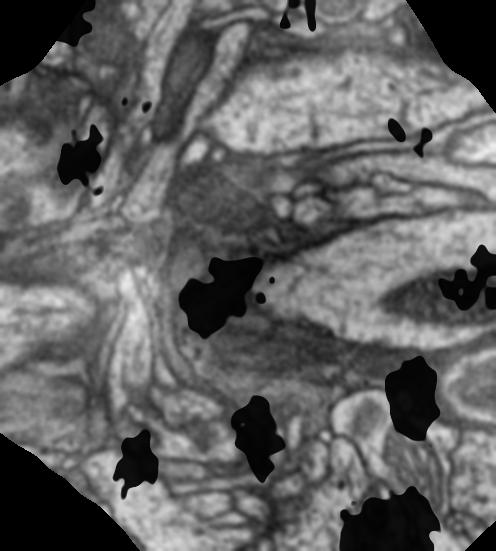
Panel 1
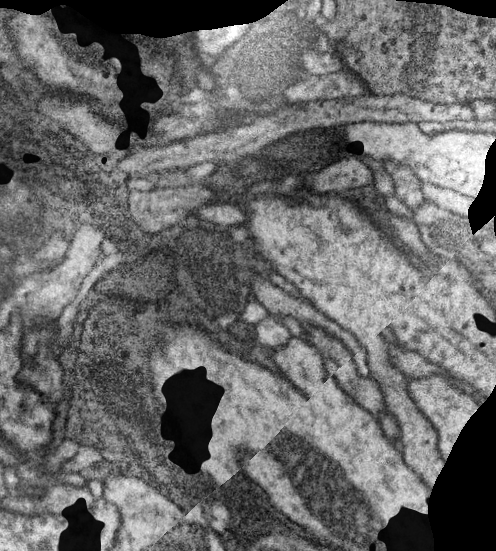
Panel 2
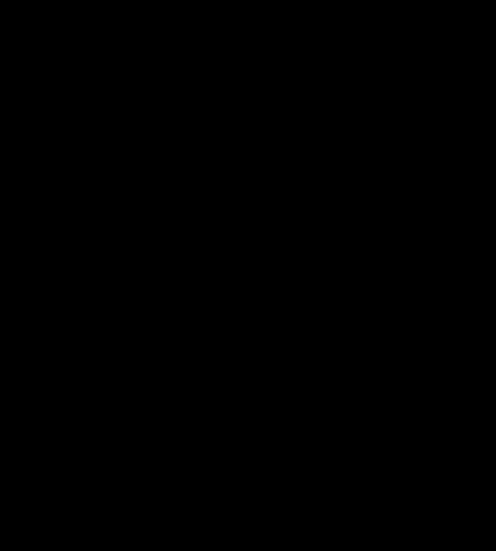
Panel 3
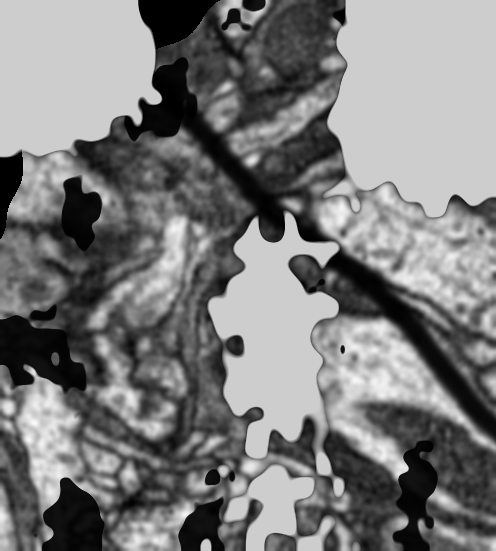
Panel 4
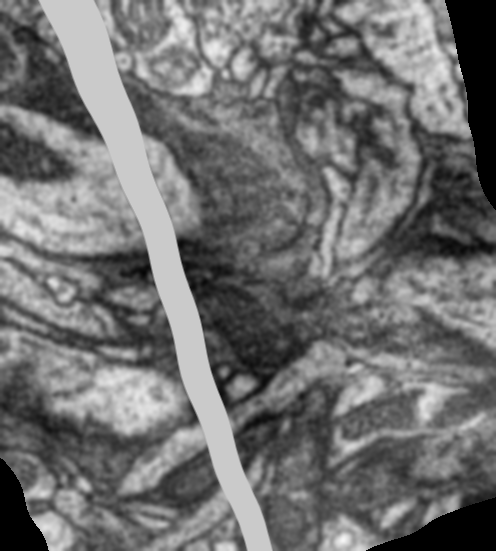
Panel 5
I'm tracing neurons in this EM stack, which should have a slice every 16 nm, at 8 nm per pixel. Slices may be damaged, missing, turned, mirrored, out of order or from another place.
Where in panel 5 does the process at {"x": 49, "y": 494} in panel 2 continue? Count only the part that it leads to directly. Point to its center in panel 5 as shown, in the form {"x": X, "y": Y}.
{"x": 244, "y": 63}

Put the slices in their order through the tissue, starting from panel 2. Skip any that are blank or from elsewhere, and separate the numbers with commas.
2, 4, 1, 5

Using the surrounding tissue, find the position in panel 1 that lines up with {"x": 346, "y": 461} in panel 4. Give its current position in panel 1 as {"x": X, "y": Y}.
{"x": 390, "y": 362}

